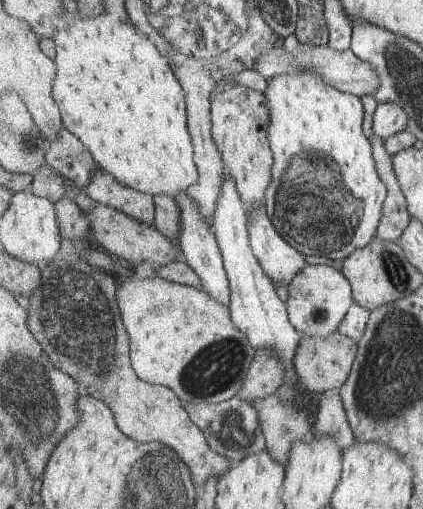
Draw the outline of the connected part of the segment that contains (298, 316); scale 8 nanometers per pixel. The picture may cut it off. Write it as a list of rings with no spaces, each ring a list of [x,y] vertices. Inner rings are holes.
[[[321,263],[307,264],[288,288],[288,312],[292,324],[305,336],[328,338],[340,329],[341,322],[355,303],[352,283],[341,270]]]

